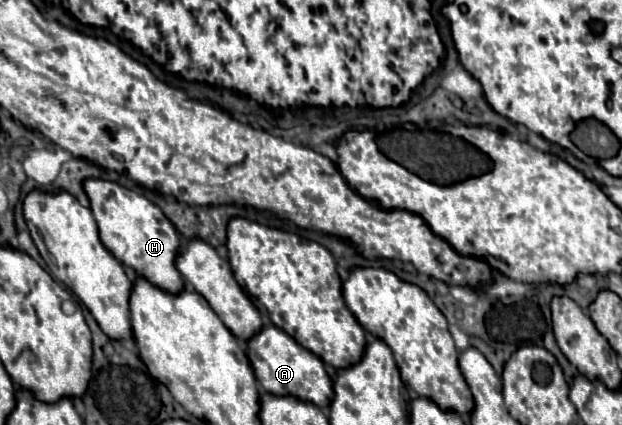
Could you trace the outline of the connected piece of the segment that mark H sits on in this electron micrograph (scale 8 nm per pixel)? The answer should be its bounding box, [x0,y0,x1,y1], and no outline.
[85,180,183,294]

